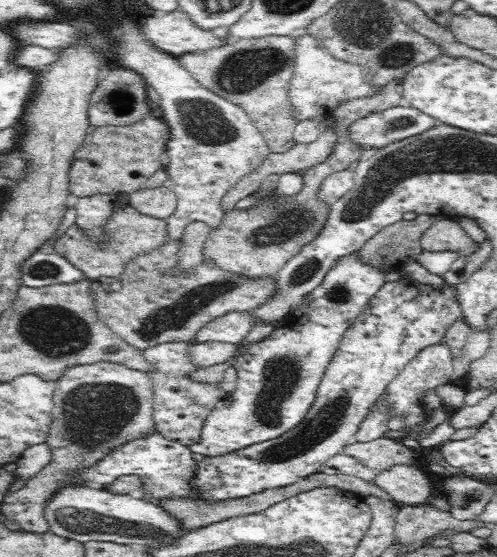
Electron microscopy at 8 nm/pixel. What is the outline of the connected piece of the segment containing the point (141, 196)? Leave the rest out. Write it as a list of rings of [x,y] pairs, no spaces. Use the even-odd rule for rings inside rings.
[[[164,185],[155,188],[143,186],[139,190],[122,196],[129,198],[129,206],[133,207],[137,214],[159,220],[166,220],[175,212],[177,206],[176,194]]]

